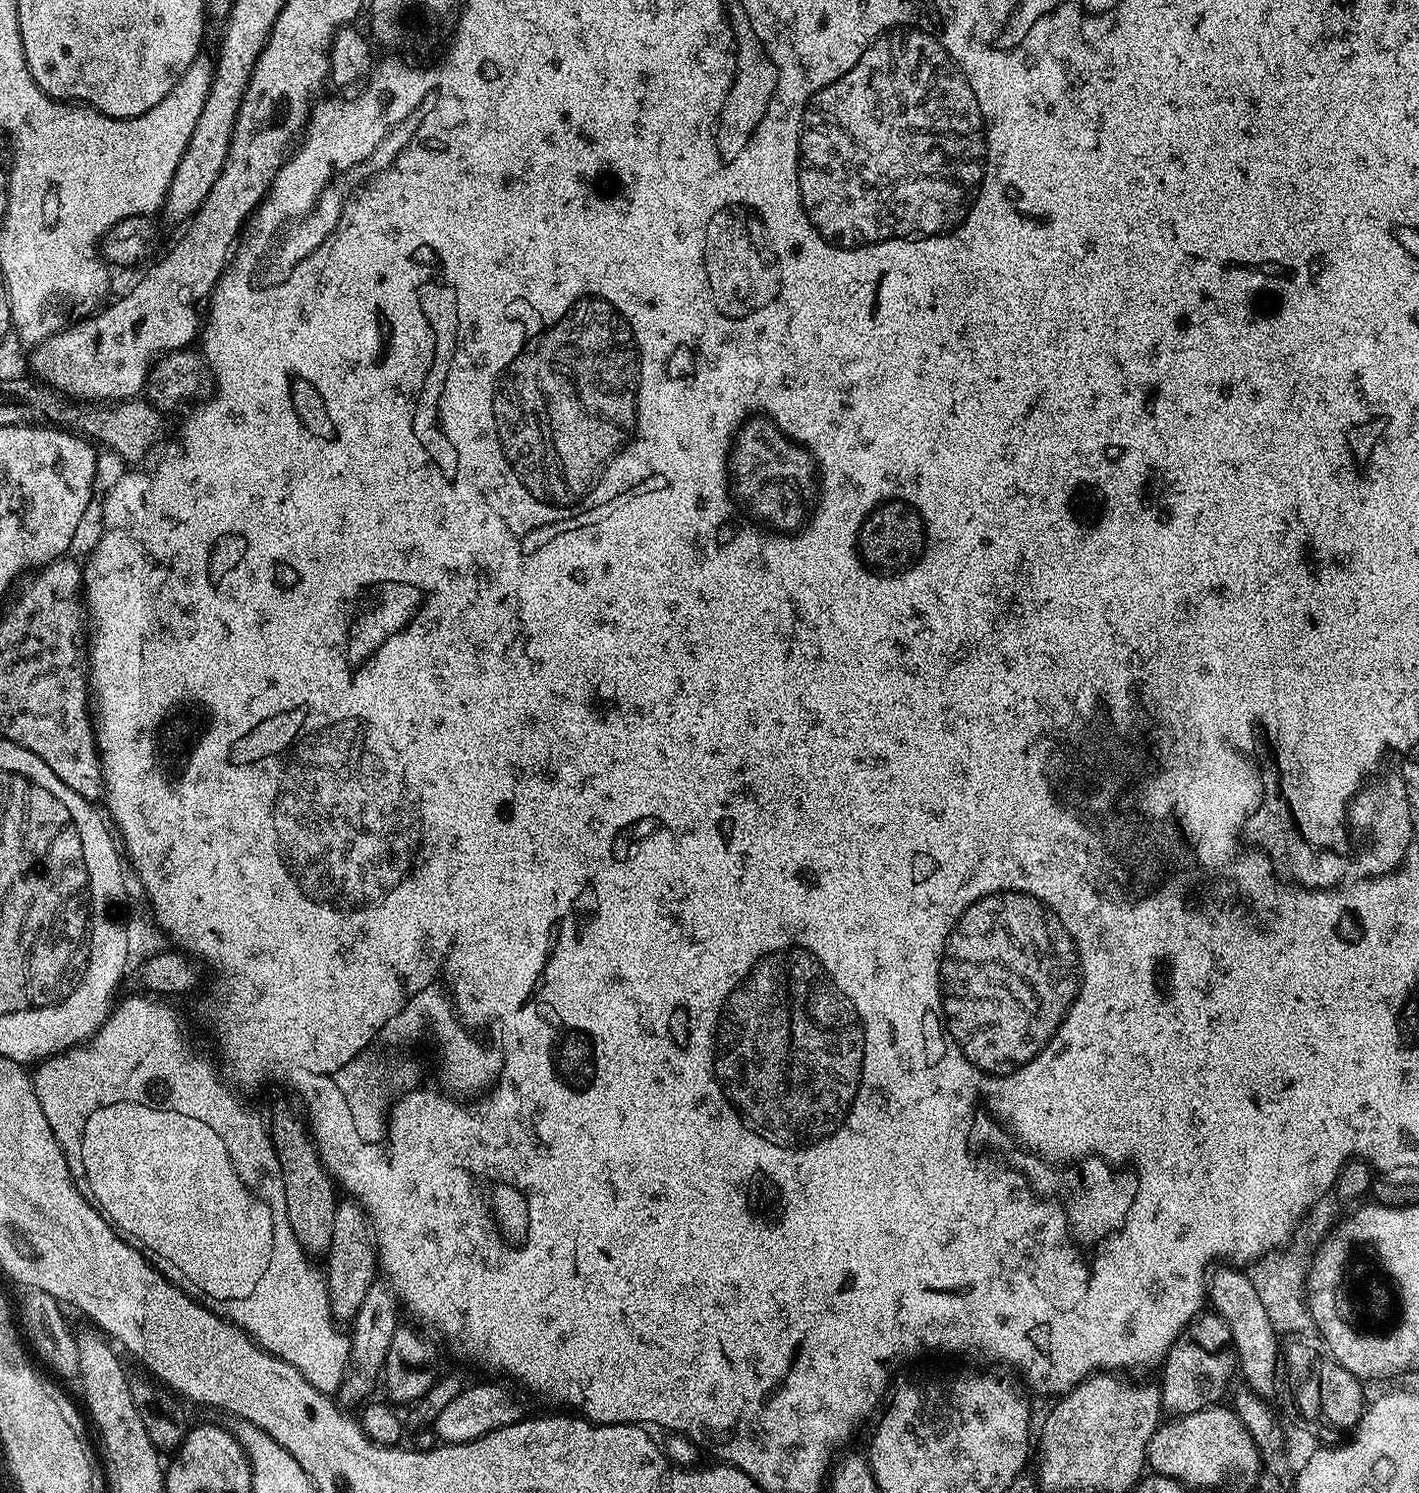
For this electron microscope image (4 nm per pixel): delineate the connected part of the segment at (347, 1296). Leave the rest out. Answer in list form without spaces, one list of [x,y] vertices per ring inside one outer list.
[[[344,1198],[339,1201],[334,1210],[333,1238],[326,1253],[328,1268],[328,1297],[330,1310],[337,1321],[351,1322],[356,1319],[358,1310],[366,1298],[366,1290],[378,1278],[378,1249],[372,1231],[372,1223],[359,1200]]]

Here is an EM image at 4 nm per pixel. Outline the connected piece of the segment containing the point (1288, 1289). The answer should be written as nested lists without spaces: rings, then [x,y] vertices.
[[[1334,1192],[1324,1193],[1311,1205],[1307,1214],[1300,1220],[1287,1248],[1268,1252],[1255,1261],[1248,1270],[1251,1284],[1266,1307],[1272,1324],[1281,1332],[1304,1334],[1313,1327],[1312,1315],[1307,1300],[1307,1278],[1309,1266],[1315,1251],[1341,1219],[1344,1206]]]

